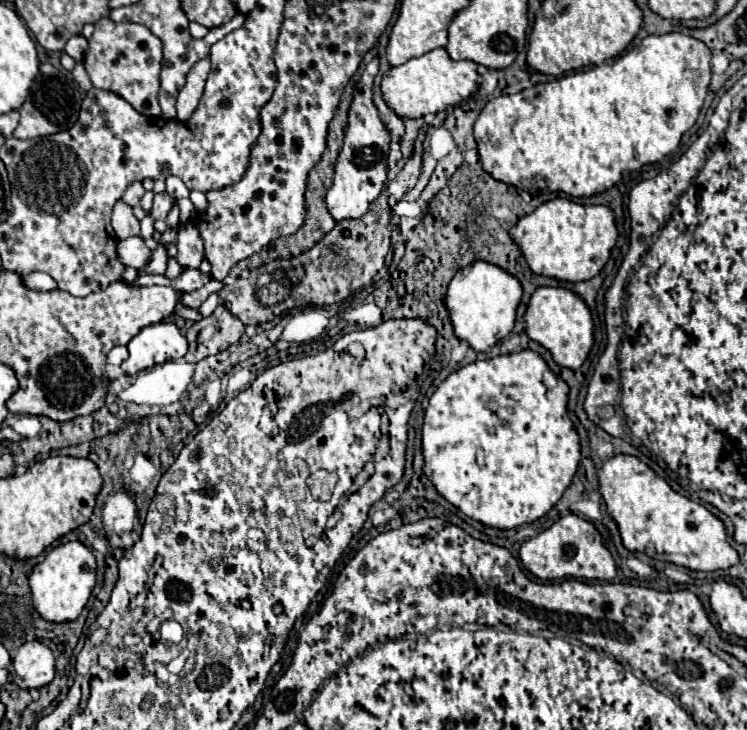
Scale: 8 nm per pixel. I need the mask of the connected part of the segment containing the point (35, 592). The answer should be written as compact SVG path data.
M66 542L50 552L46 552L44 560L38 562L30 574L30 590L32 604L38 614L48 622L70 622L80 616L84 610L92 588L96 584L96 558L90 548L82 542Z

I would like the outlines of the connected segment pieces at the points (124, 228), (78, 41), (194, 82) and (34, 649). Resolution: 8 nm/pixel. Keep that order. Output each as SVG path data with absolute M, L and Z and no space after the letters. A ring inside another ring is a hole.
M118 200L114 204L112 228L114 228L114 232L116 232L116 236L120 240L126 240L130 236L138 236L140 234L140 222L132 214L132 206L128 206L124 200Z
M74 36L68 40L66 44L66 50L64 50L68 56L72 56L76 62L82 62L86 52L88 52L88 40L84 36Z
M204 58L200 62L196 62L192 66L192 70L188 72L186 84L178 94L178 102L176 102L176 118L178 120L188 120L194 112L194 108L198 106L202 92L204 92L204 84L210 72L210 58Z
M26 642L14 654L14 682L24 688L42 688L54 680L54 654L42 642Z

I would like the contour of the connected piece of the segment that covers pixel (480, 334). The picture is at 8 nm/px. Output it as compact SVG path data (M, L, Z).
M472 262L456 272L448 286L446 308L452 326L460 340L466 340L474 350L488 352L498 340L506 338L516 322L516 308L522 300L522 284L516 276L490 262Z

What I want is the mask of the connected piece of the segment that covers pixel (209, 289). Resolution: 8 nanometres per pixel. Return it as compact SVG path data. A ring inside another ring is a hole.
M210 280L210 284L204 284L202 288L184 294L184 296L182 296L182 304L184 304L186 308L200 308L200 304L202 304L210 294L218 292L222 286L224 286L224 284L218 282L218 280Z

